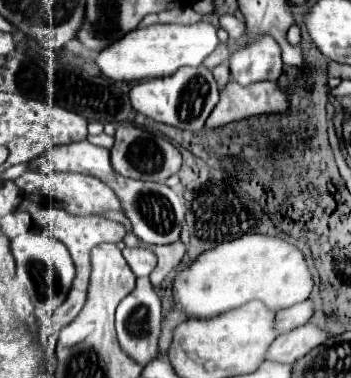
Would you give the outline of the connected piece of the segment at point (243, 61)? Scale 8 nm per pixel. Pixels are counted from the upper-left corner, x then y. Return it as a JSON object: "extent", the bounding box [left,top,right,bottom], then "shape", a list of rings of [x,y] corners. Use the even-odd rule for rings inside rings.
{"extent":[229,33,283,85],"shape":[[[259,33],[253,41],[247,41],[243,49],[235,49],[229,59],[231,77],[241,83],[249,85],[255,81],[277,81],[283,69],[281,49],[273,37],[267,33]]]}

